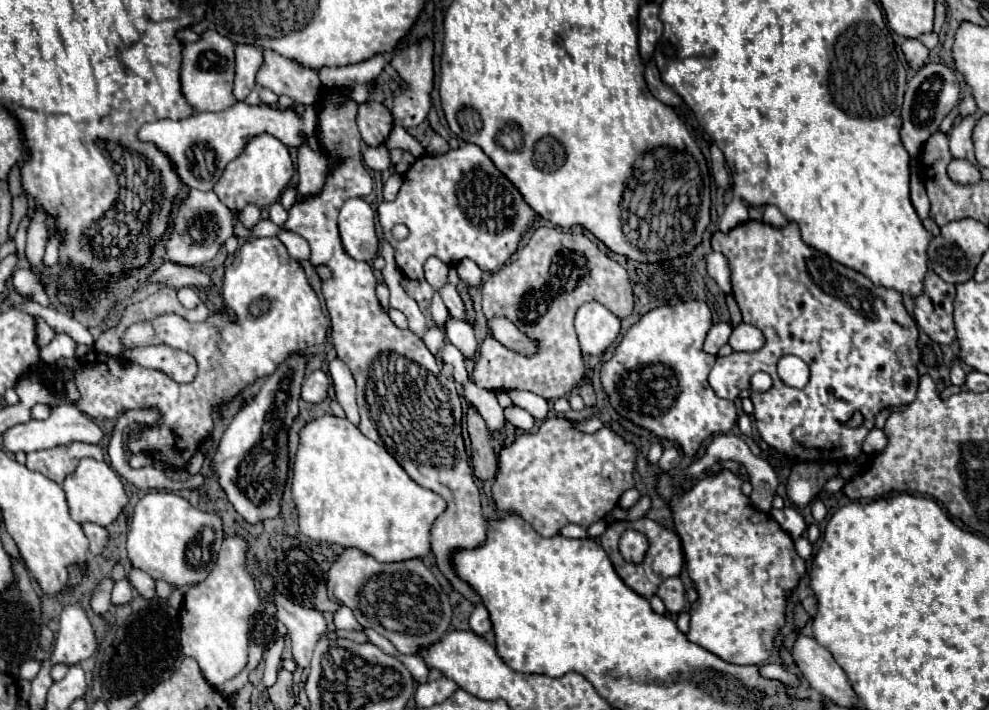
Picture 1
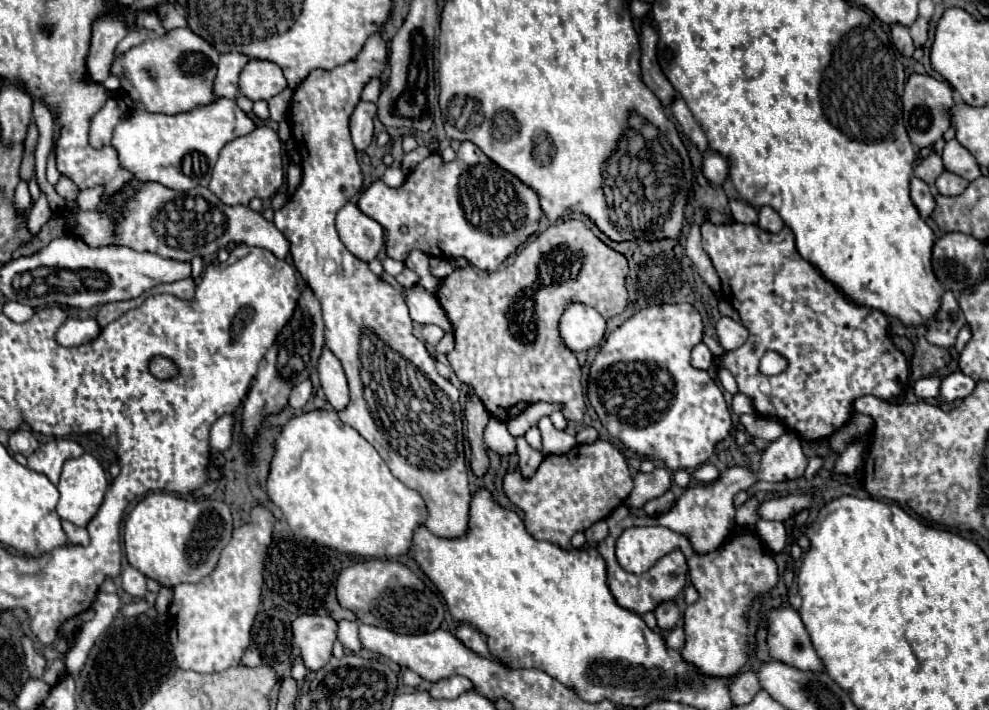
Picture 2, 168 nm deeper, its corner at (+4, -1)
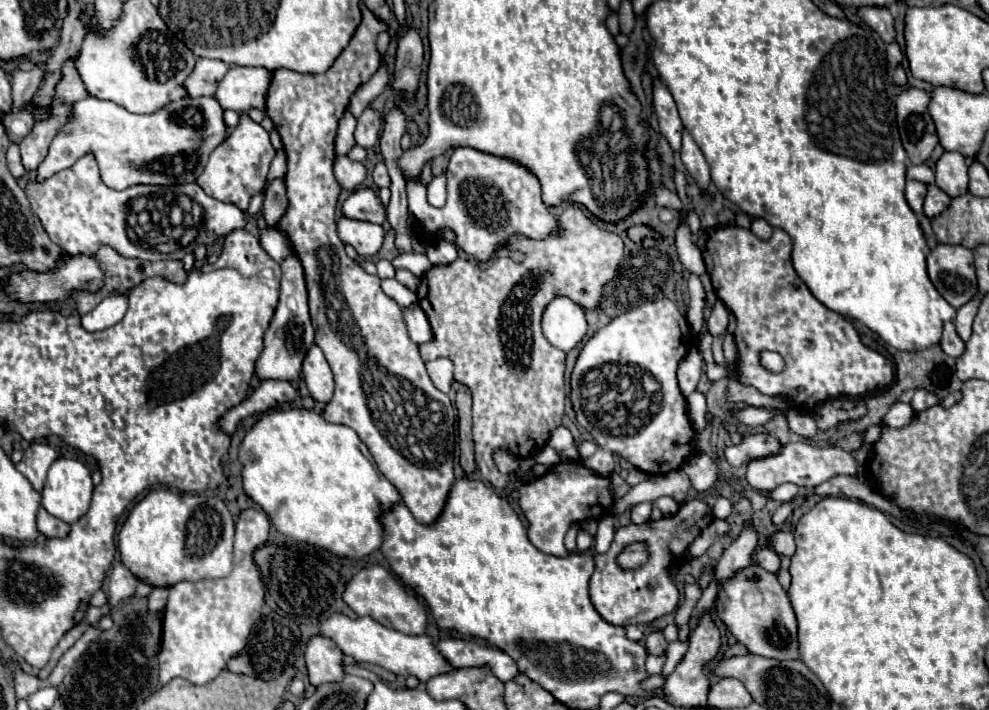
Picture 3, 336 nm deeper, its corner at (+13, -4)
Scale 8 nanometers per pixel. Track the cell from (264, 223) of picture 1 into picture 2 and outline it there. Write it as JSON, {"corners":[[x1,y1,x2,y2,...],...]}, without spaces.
{"corners":[[373,34,355,60,337,66,333,70,313,70,297,88,291,100,289,116,295,146,301,154,303,180,299,188,289,196,287,204,275,212,273,224,291,242,291,258,307,286,313,290,321,304,325,320,325,346,339,358,347,374,351,402,339,412,339,418,355,428,387,462,389,470,405,486,417,490,427,504,429,518,427,530,439,538,459,538,469,528,471,492,467,482,467,466,463,456,463,432,461,432,461,404,459,390,439,376,435,370,435,358,427,352,425,344,411,332,413,322,409,318,407,304,401,292,387,282,381,282,367,266,367,262,355,258,339,240,335,228,335,214,355,194,363,190,363,172,359,166,357,150,349,134,349,116,359,102,359,94,371,76,379,76,387,66,387,48,379,34]]}

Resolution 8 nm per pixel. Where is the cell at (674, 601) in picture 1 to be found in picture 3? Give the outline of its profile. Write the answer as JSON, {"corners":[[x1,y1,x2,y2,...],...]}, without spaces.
{"corners":[[650,633,646,637,646,649,648,649,650,655,666,655,668,643,666,643,662,633]]}

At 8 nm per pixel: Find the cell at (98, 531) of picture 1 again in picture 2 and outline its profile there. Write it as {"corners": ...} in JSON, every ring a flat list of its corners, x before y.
{"corners":[[63,522,63,530,67,534,67,538,71,542,89,542,89,534,87,534,87,528,81,528,81,526,75,526,71,522]]}

